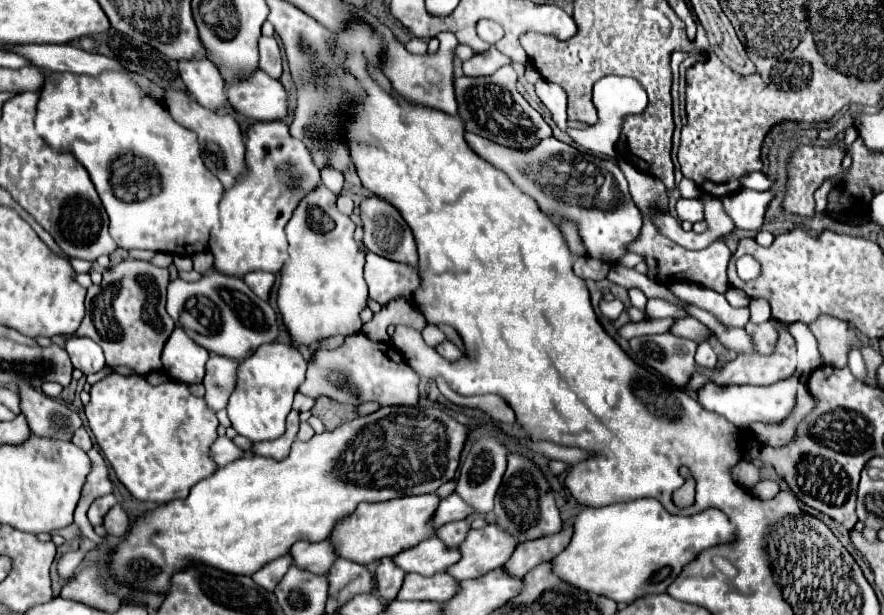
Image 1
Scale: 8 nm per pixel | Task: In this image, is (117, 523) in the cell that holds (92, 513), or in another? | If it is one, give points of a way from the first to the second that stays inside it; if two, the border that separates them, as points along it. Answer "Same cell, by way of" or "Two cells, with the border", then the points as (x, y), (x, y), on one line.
Two cells, with the border (102, 524), (107, 512), (117, 503)

